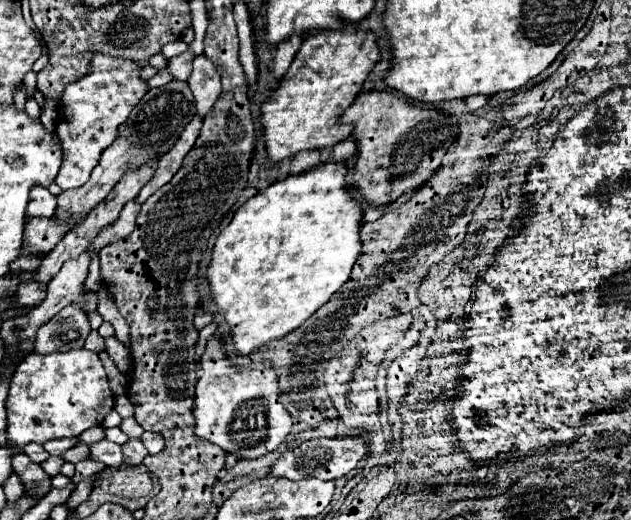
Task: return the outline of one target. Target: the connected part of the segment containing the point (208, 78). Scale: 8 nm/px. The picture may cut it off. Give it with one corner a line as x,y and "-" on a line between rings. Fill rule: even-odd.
199,55
193,61
193,73
189,75
187,83
195,95
197,113
207,115
215,99
219,99
219,91
221,91
221,79
217,67
205,55

